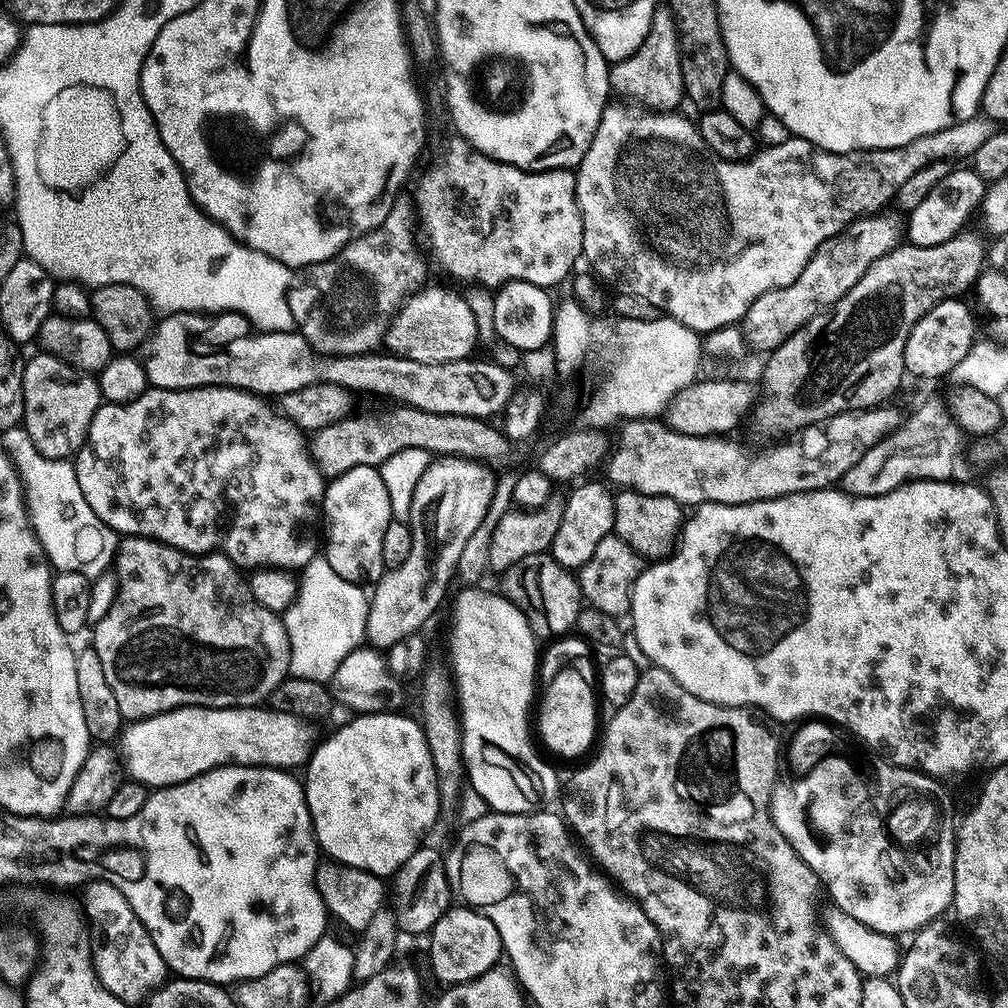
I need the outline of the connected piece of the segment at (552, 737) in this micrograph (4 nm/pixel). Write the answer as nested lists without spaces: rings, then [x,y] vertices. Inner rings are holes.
[[[569,666],[555,675],[554,680],[547,684],[543,691],[544,697],[541,700],[539,697],[538,708],[540,704],[540,736],[544,739],[545,746],[556,756],[582,755],[591,746],[592,739],[594,739],[594,744],[598,736],[598,728],[596,732],[596,700],[598,701],[598,696],[594,691],[594,685],[586,682],[580,674]]]

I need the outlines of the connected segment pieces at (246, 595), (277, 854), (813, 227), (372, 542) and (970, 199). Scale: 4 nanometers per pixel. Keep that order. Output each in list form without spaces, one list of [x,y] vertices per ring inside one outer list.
[[[126,536],[119,541],[116,549],[114,571],[120,589],[114,606],[110,606],[108,613],[91,629],[90,647],[98,654],[98,662],[102,662],[106,682],[110,682],[110,690],[114,690],[118,710],[125,721],[145,720],[148,716],[157,716],[175,708],[255,708],[263,705],[283,680],[289,679],[290,638],[286,634],[283,619],[277,613],[266,610],[266,606],[256,601],[249,581],[245,577],[244,580],[240,577],[241,569],[223,552],[217,550],[193,554],[163,544],[161,540],[151,540],[148,536]]]
[[[227,764],[195,776],[181,784],[149,791],[146,806],[134,814],[134,818],[114,820],[114,844],[106,844],[106,850],[99,860],[99,867],[108,868],[102,872],[103,879],[109,880],[130,902],[134,914],[146,926],[158,954],[177,977],[185,980],[208,980],[211,984],[232,986],[242,980],[253,980],[283,964],[303,961],[304,956],[326,934],[324,928],[330,924],[330,917],[322,898],[316,889],[316,866],[318,845],[312,829],[310,810],[306,802],[303,783],[296,780],[291,771],[282,768],[262,768],[254,764]]]
[[[609,102],[604,105],[604,113],[598,122],[598,130],[586,150],[586,154],[580,160],[575,169],[576,174],[576,201],[582,214],[582,226],[584,227],[584,250],[583,259],[592,263],[591,271],[595,273],[601,281],[621,280],[627,291],[638,299],[646,303],[653,304],[659,308],[665,317],[682,322],[690,330],[697,334],[707,334],[716,332],[720,328],[731,328],[739,325],[743,321],[744,315],[750,310],[750,306],[762,294],[766,294],[775,288],[790,286],[798,274],[802,274],[804,267],[810,262],[810,258],[830,237],[843,232],[851,225],[853,220],[860,219],[861,216],[879,213],[887,204],[891,205],[896,199],[898,190],[906,182],[906,178],[918,174],[922,166],[930,166],[932,162],[946,160],[949,162],[960,162],[963,158],[970,158],[990,134],[998,131],[998,124],[995,120],[988,119],[983,114],[971,116],[968,120],[958,120],[951,124],[946,130],[938,130],[934,134],[926,134],[906,146],[897,148],[875,148],[865,152],[827,152],[810,142],[799,138],[789,138],[782,142],[782,146],[764,146],[747,160],[724,160],[718,154],[706,146],[702,138],[699,127],[692,124],[686,117],[680,116],[676,112],[653,112],[645,110],[640,106],[633,106],[628,102],[615,104]]]
[[[354,466],[341,476],[331,477],[324,489],[322,516],[326,521],[326,543],[322,548],[324,559],[351,584],[371,585],[384,575],[382,540],[393,520],[390,494],[382,482],[379,467]]]
[[[958,166],[949,170],[946,178],[942,178],[942,182],[938,182],[938,186],[934,186],[934,190],[930,190],[930,194],[926,194],[926,198],[922,198],[922,202],[918,202],[918,206],[914,206],[914,210],[907,213],[907,243],[914,246],[938,246],[961,235],[965,229],[964,223],[971,216],[977,215],[979,206],[984,201],[985,191],[986,181],[978,178],[971,166]]]

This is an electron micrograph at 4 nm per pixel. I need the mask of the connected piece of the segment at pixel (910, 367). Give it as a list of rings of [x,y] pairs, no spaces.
[[[963,299],[943,300],[938,302],[910,330],[904,347],[904,366],[909,377],[921,376],[924,380],[936,380],[939,376],[947,377],[966,358],[978,339],[976,320]]]

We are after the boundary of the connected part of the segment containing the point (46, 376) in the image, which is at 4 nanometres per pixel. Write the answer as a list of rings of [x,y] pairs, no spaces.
[[[37,351],[37,356],[28,356],[24,365],[24,377],[22,378],[22,390],[24,391],[24,418],[22,426],[26,434],[30,434],[30,442],[38,446],[46,458],[55,460],[68,460],[75,457],[80,447],[88,443],[88,431],[90,422],[94,422],[94,414],[101,406],[100,381],[95,375],[80,372],[71,368],[66,361],[49,352]]]

